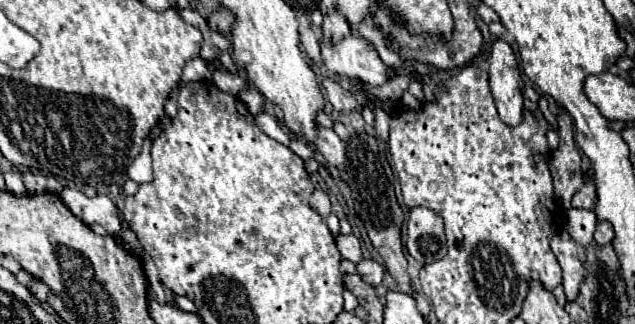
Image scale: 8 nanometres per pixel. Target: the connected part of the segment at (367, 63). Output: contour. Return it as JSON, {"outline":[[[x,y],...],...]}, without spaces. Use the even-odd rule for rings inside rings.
{"outline":[[[343,37],[337,43],[321,41],[321,59],[331,73],[361,79],[373,87],[393,77],[391,69],[379,59],[375,47],[367,39]]]}

